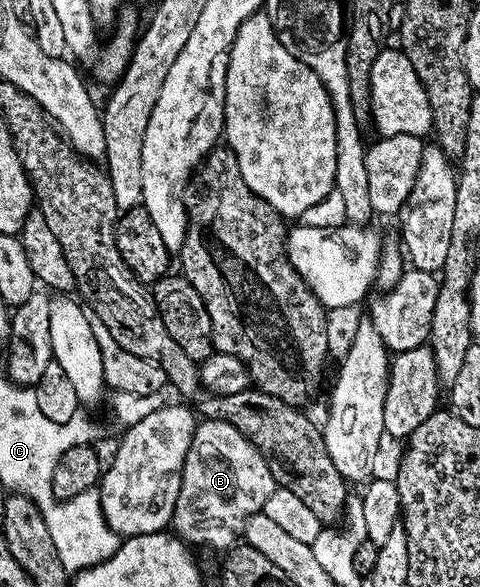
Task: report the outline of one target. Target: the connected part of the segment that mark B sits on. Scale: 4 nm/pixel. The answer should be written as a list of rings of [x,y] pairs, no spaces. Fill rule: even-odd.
[[[202,418],[193,431],[191,449],[187,449],[187,457],[183,461],[179,497],[173,510],[172,530],[178,539],[189,545],[198,543],[201,547],[232,548],[244,532],[245,521],[264,512],[267,497],[271,497],[271,493],[277,488],[269,462],[262,457],[260,449],[248,437],[239,433],[239,429],[227,425],[227,421]]]

